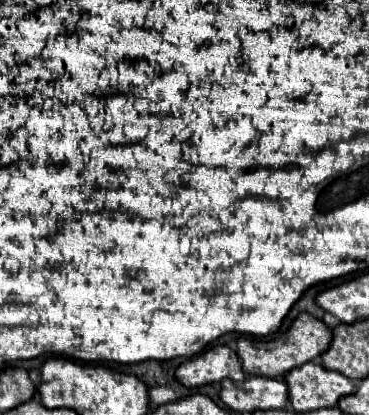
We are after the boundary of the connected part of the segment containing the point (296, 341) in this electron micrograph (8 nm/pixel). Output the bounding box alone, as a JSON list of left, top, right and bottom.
[237,314,333,378]

